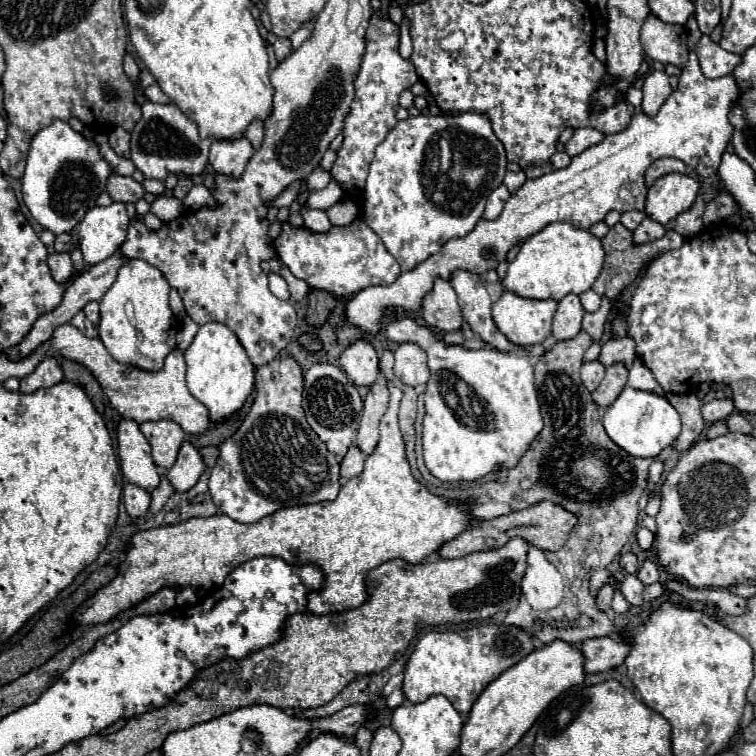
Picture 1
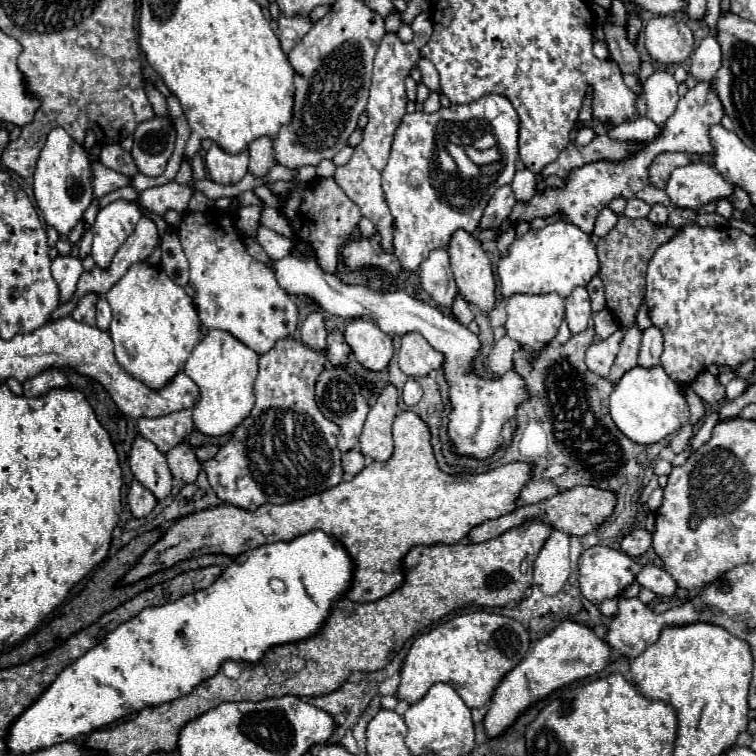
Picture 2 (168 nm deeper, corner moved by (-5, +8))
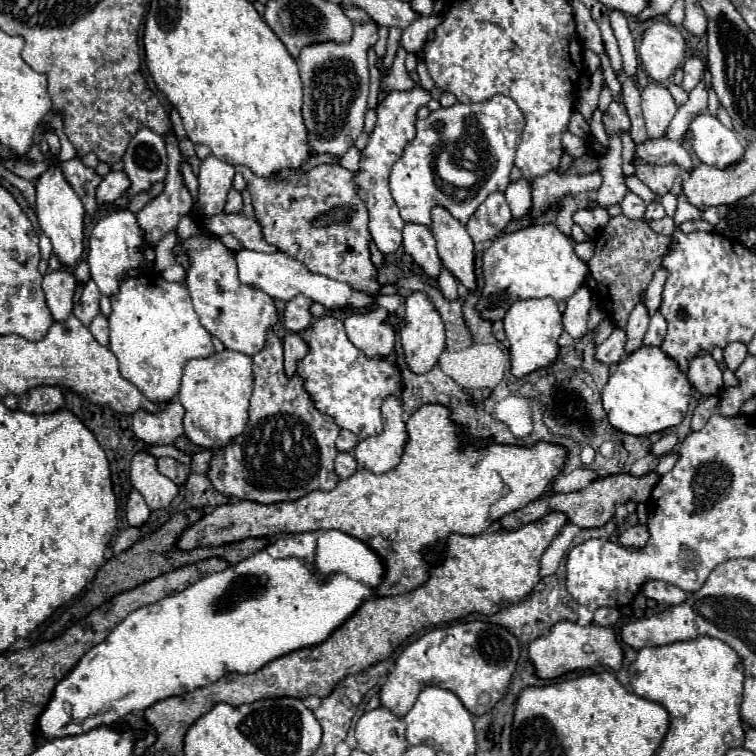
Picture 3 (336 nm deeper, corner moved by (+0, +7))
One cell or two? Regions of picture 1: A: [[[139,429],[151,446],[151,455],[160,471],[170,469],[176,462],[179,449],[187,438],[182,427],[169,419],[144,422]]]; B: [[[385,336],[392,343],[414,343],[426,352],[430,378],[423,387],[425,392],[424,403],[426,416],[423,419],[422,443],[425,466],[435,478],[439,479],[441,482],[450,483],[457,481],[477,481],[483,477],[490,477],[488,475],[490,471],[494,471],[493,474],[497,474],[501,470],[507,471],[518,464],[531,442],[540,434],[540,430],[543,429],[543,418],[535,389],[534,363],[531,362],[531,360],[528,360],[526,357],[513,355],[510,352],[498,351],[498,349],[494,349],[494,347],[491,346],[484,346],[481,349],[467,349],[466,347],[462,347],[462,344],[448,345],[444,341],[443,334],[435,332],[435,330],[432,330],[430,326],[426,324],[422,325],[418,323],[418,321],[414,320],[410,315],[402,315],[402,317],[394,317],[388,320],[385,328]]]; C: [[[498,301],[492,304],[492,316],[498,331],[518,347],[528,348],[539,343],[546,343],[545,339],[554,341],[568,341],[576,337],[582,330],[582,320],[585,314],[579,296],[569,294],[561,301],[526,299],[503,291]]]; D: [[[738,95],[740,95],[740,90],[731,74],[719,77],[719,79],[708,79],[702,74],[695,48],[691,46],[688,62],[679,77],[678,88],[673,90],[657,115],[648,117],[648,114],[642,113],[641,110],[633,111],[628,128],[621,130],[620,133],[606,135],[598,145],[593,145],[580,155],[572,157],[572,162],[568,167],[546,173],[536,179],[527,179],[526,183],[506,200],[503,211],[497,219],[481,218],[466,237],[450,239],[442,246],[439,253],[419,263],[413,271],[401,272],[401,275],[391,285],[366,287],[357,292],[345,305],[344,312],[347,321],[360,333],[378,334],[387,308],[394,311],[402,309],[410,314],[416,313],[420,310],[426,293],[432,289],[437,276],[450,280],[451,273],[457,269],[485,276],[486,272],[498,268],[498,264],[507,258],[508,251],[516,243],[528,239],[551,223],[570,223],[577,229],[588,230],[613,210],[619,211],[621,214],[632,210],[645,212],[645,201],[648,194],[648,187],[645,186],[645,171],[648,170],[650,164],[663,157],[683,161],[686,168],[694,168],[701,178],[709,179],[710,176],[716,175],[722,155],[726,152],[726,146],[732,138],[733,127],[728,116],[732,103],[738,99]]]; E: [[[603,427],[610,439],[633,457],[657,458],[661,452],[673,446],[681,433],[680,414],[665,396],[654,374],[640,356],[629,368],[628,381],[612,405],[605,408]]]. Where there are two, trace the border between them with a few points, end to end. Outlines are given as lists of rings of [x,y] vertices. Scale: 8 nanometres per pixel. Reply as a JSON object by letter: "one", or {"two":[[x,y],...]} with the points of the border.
{"A":"one","B":"one","C":{"two":[[557,301],[551,322],[552,338]]},"D":"one","E":{"two":[[627,385],[646,390],[664,396]]}}

